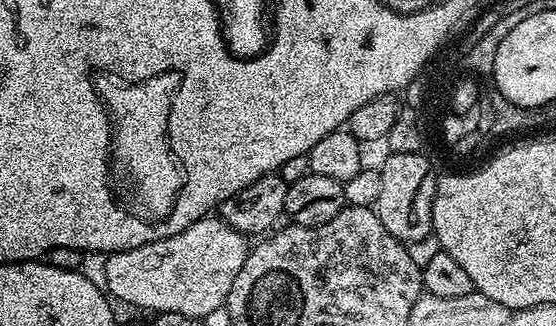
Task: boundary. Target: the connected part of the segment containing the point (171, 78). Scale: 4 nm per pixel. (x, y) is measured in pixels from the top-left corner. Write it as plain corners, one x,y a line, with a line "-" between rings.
165,71
154,79
130,81
117,73
96,76
97,98
107,108
115,130
111,155
127,186
150,220
160,221
173,211
183,190
183,171
169,142
169,120
173,97
181,83
178,72

